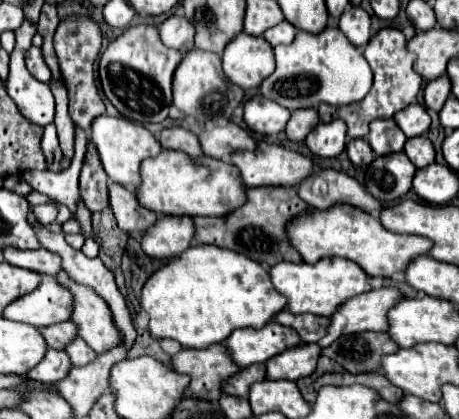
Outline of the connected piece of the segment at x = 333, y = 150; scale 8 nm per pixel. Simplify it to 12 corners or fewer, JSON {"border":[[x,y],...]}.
{"border":[[320,123],[306,137],[318,157],[346,149],[346,123]]}

